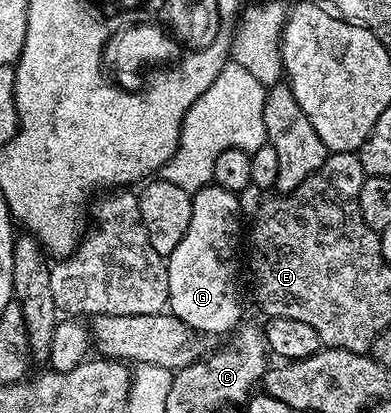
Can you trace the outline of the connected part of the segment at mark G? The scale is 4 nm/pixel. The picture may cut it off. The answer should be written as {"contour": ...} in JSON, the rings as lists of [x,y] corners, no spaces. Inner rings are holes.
{"contour":[[[216,184],[197,191],[193,195],[191,224],[187,224],[187,232],[183,240],[179,240],[179,248],[175,248],[167,259],[168,313],[206,336],[228,335],[243,322],[241,290],[237,287],[237,245],[243,242],[241,200],[238,195]]]}

